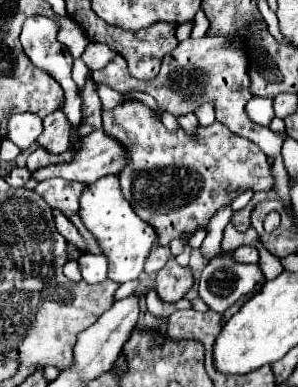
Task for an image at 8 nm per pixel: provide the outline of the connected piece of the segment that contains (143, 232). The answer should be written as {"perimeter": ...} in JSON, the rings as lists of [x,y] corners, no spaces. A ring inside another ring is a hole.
{"perimeter":[[[107,175],[103,179],[97,179],[93,185],[87,185],[79,199],[79,205],[79,217],[95,235],[103,255],[109,261],[109,279],[113,279],[115,283],[137,279],[143,273],[143,263],[147,261],[151,247],[155,247],[157,243],[157,235],[149,223],[143,223],[143,219],[135,215],[127,199],[123,199],[119,179],[115,175]]]}

